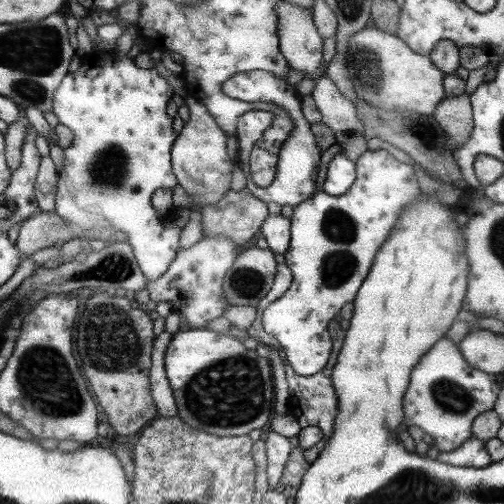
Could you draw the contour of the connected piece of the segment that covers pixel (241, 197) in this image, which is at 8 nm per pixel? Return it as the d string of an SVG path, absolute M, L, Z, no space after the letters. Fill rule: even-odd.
M247 188L240 191L228 191L218 203L204 205L202 212L202 234L204 237L218 237L222 235L235 242L235 245L244 247L260 235L263 223L270 216L267 203L256 198Z

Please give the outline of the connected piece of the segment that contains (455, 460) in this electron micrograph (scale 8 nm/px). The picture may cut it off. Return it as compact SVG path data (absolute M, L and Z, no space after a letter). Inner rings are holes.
M472 436L458 449L440 452L437 462L454 467L478 469L491 466L494 460L487 450L487 442Z

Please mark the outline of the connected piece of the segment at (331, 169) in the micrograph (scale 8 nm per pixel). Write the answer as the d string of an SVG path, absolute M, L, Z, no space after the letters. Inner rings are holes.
M337 153L330 160L322 191L332 198L347 193L358 176L358 168L346 154Z

